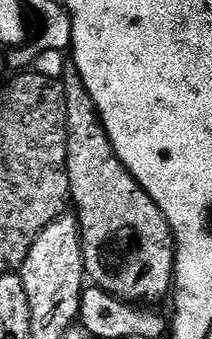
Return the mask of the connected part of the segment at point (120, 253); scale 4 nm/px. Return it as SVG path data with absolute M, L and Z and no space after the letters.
M75 70L64 73L62 81L66 94L66 166L70 178L70 204L80 224L80 245L84 255L85 277L103 292L117 296L126 304L133 306L156 306L160 299L167 297L174 288L176 275L176 253L171 228L164 223L162 210L142 190L142 186L126 170L118 158L114 146L104 129L104 123L90 98L90 90L82 82Z

